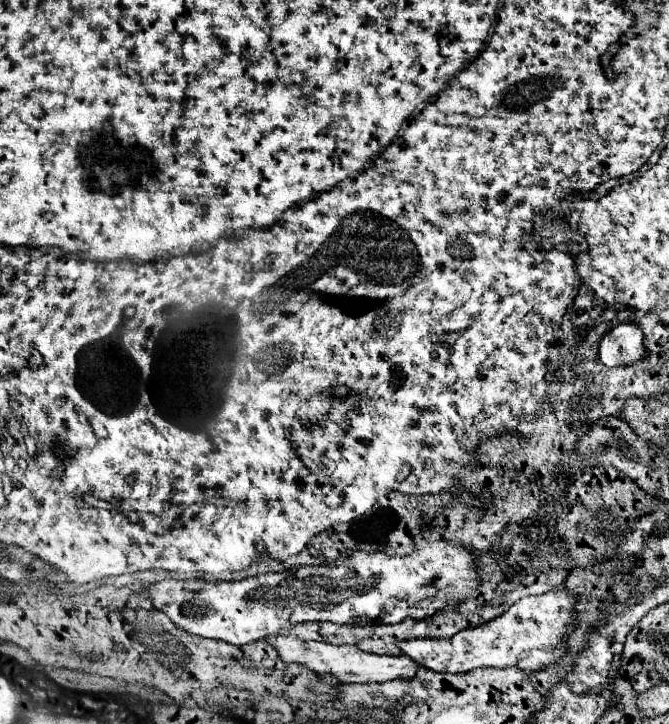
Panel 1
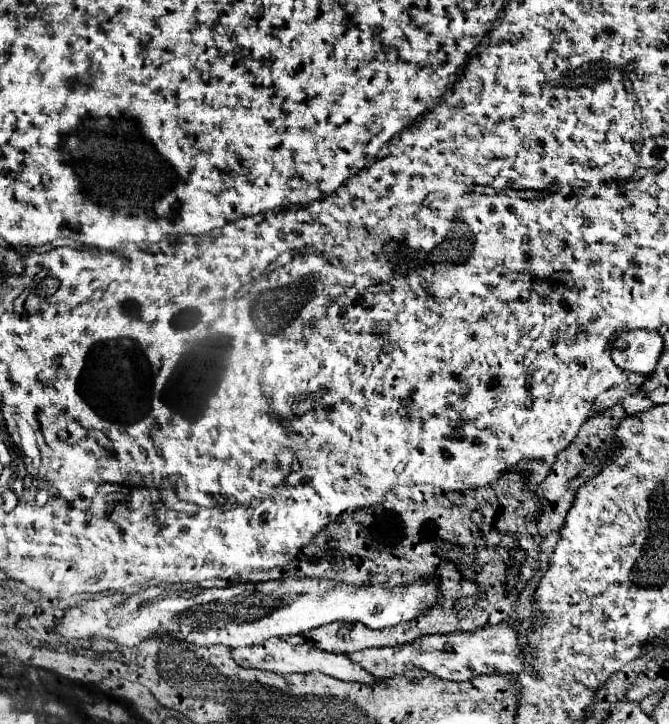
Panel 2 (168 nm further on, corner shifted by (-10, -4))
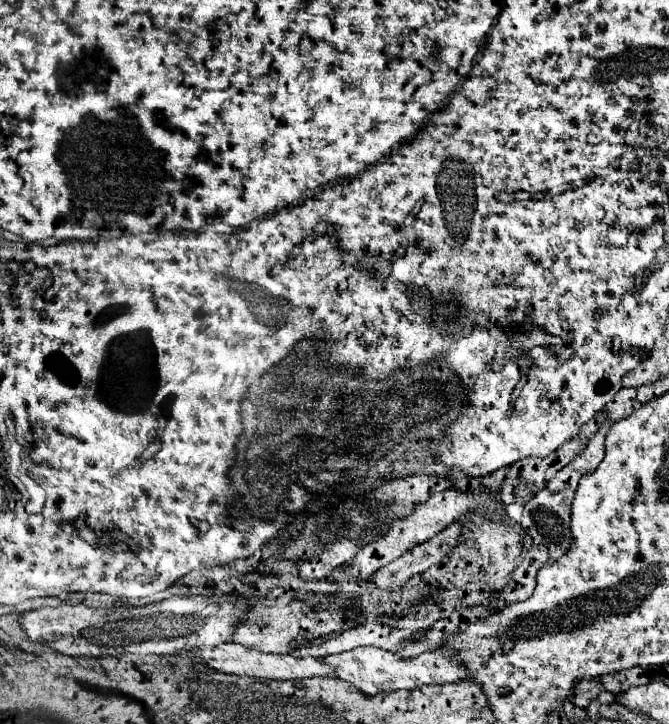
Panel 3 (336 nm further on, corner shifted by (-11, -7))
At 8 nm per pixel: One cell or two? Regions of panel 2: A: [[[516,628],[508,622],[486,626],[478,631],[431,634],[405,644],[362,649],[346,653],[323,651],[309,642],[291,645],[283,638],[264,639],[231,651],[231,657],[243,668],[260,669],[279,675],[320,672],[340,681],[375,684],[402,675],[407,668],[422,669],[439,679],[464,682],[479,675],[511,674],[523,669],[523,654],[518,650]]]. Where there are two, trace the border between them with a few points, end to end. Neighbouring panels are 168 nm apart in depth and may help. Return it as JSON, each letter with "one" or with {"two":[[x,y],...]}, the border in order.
{"A":{"two":[[343,654],[372,674],[377,681]]}}

